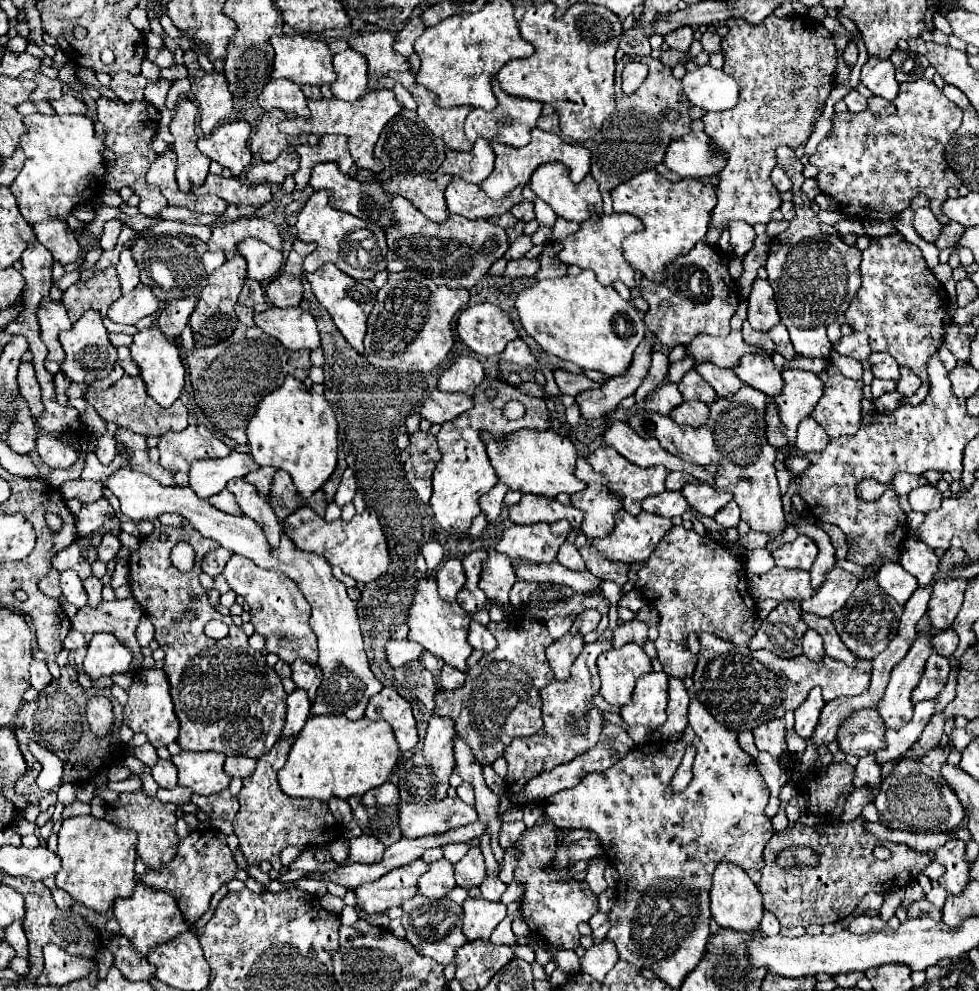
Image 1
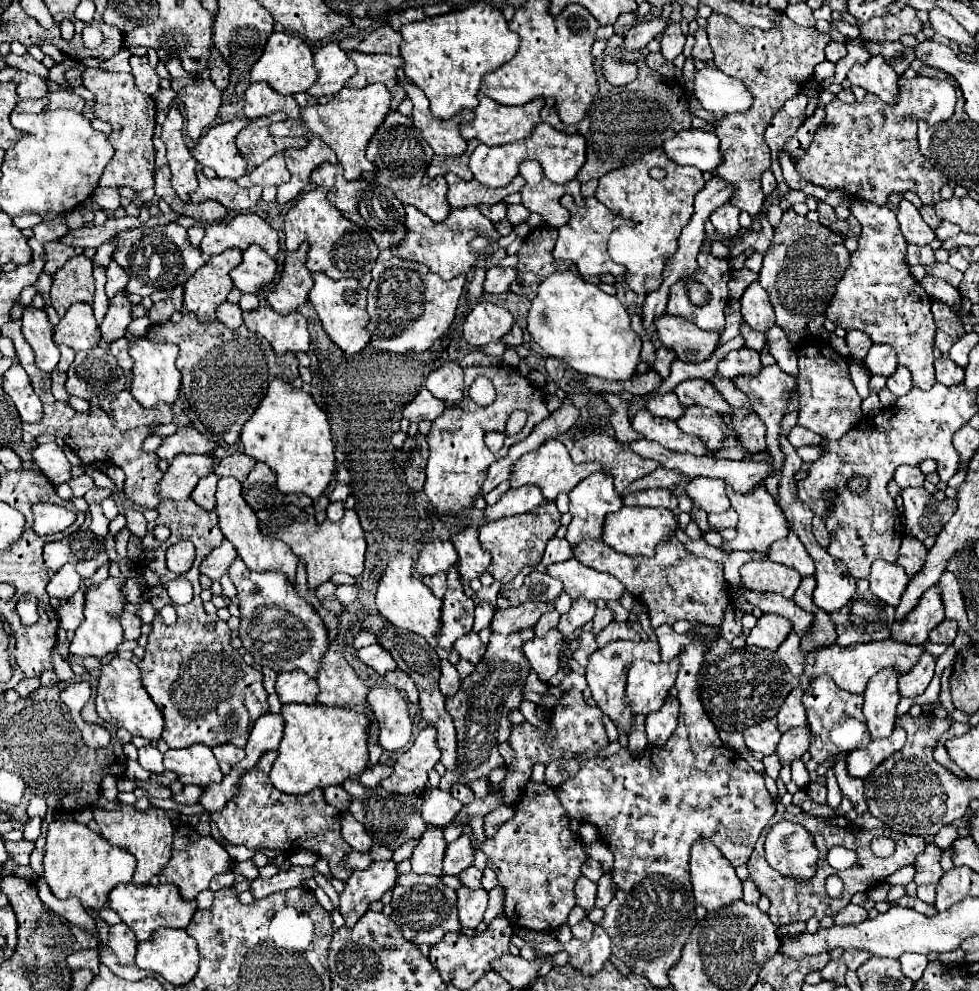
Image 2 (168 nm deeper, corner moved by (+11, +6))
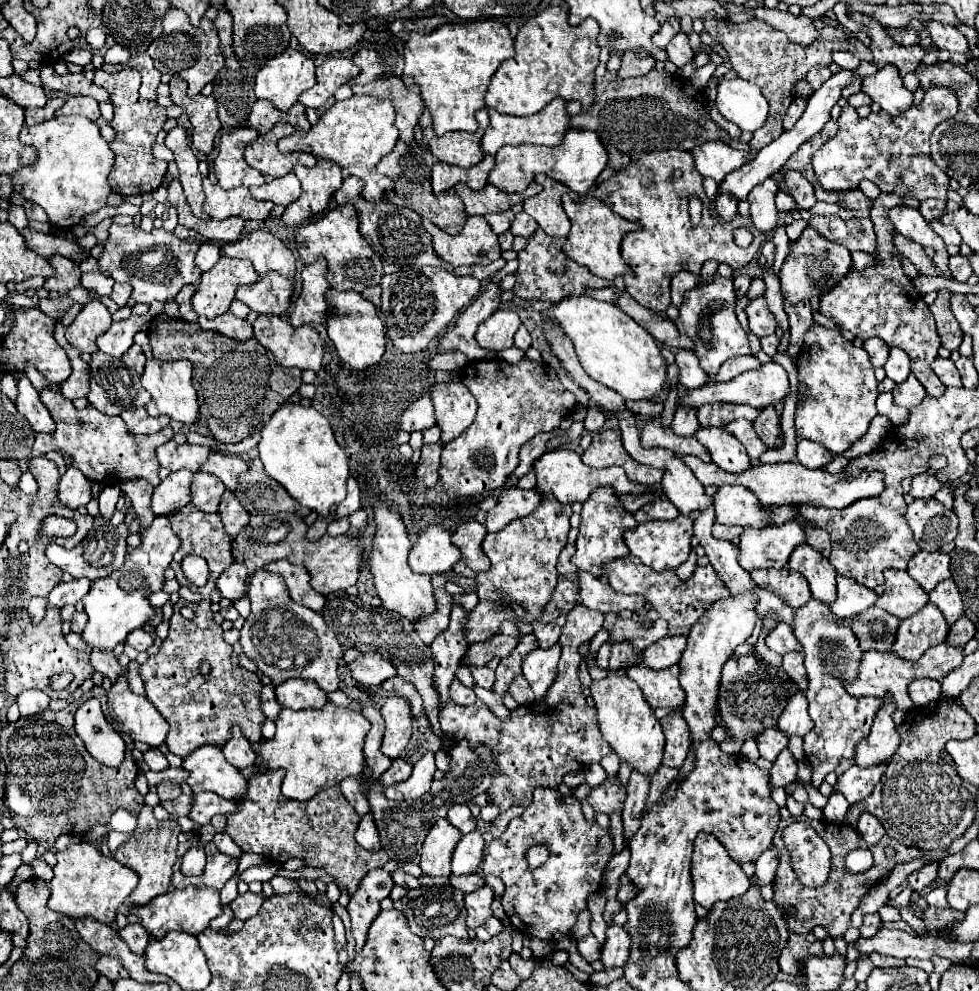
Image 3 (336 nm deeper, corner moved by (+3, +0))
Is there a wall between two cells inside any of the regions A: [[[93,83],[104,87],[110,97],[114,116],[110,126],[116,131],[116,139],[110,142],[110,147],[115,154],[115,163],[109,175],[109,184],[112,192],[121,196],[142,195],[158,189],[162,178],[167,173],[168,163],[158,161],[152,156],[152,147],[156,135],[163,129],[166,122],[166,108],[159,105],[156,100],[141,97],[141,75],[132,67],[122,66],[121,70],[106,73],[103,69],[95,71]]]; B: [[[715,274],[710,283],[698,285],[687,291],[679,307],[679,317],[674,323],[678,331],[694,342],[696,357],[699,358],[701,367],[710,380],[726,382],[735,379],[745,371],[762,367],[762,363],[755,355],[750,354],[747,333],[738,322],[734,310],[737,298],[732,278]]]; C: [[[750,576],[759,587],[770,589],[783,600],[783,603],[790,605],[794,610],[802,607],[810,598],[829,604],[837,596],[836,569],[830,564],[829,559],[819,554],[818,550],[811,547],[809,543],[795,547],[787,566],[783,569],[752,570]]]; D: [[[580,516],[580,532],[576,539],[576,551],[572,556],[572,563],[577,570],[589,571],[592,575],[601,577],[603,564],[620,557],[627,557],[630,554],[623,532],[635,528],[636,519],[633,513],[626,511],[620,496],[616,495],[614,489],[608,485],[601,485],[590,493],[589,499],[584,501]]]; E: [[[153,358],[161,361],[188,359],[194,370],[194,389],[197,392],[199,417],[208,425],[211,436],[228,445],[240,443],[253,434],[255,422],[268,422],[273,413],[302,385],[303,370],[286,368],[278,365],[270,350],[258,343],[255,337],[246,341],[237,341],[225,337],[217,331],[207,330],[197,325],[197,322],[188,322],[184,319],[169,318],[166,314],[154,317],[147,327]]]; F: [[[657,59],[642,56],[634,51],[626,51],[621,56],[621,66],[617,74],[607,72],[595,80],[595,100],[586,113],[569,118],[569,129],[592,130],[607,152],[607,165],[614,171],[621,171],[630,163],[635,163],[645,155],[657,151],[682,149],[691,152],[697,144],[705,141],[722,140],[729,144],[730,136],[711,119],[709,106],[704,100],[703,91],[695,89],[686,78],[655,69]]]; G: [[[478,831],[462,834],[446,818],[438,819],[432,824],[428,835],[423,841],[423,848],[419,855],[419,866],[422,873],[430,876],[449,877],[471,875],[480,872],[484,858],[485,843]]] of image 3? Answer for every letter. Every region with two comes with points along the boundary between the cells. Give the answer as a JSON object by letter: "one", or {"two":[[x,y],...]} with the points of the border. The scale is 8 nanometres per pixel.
{"A":"one","B":{"two":[[749,354],[728,358],[719,367],[713,379]]},"C":{"two":[[787,566],[797,570],[804,577],[812,597]]},"D":"one","E":"one","F":{"two":[[653,68],[638,76],[619,79],[616,76],[617,74]]},"G":{"two":[[463,834],[453,848],[450,859],[451,874]]}}

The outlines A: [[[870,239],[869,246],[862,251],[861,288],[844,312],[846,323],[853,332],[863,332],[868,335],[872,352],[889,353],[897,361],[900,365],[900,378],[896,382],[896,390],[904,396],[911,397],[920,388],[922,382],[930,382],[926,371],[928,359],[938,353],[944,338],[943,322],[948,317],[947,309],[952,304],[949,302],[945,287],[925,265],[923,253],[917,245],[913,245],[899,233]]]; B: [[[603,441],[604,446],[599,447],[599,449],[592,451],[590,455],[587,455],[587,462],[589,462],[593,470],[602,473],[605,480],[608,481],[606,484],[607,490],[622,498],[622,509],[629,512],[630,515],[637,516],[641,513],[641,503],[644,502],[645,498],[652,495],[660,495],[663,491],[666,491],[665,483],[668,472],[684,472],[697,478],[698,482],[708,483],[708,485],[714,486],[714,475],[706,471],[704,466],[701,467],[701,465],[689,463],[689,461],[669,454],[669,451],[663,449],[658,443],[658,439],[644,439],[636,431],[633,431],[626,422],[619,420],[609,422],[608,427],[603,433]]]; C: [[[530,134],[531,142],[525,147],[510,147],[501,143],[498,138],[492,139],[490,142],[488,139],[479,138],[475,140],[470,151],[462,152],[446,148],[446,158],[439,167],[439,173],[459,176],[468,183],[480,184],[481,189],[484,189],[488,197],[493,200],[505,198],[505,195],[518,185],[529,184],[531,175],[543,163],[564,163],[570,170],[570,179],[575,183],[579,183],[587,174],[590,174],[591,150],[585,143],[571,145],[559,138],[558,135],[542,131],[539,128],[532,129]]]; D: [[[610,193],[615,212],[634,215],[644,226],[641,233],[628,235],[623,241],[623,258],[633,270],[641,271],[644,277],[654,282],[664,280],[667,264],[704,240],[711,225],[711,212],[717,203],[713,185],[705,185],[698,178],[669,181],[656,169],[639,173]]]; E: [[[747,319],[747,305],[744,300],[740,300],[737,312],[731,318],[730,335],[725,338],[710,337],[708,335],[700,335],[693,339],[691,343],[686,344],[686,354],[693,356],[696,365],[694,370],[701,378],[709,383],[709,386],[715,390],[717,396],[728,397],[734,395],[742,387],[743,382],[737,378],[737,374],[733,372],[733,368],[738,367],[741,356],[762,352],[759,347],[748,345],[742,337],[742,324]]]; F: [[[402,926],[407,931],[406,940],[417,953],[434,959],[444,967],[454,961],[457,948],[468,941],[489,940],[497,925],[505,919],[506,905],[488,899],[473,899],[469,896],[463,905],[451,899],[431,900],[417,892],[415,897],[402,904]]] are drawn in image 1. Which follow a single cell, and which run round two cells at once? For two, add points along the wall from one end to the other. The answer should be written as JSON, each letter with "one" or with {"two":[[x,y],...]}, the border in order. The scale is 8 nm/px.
{"A":{"two":[[900,366],[904,365],[912,370],[922,381]]},"B":{"two":[[604,446],[612,446],[627,460],[638,466],[646,467],[661,464],[667,472]]},"C":{"two":[[490,142],[495,155],[492,170],[480,184]]},"D":"one","E":{"two":[[696,362],[710,361],[718,366],[732,369]]},"F":{"two":[[462,906],[461,931],[467,941]]}}

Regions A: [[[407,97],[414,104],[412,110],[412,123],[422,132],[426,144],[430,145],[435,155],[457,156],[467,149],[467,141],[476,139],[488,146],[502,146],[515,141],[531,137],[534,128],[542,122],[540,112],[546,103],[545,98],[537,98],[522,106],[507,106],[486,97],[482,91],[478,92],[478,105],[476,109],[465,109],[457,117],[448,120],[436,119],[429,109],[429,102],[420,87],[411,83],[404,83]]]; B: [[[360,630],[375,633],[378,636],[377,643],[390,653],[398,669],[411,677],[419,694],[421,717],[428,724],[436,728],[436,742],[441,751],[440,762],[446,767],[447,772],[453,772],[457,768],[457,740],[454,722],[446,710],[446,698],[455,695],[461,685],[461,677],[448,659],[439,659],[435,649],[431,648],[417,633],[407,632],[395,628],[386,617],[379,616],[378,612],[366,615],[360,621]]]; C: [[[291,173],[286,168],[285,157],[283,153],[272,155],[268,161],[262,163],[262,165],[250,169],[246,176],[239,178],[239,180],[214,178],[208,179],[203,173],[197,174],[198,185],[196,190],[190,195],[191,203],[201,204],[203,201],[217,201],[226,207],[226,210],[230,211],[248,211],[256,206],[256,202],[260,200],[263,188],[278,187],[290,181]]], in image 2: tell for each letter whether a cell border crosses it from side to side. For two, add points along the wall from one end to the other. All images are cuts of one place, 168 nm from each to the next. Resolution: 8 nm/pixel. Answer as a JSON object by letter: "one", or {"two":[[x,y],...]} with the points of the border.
{"A":{"two":[[473,110],[474,115],[471,121],[459,128],[461,136],[466,141]]},"B":{"two":[[440,660],[438,665],[440,672],[438,687],[445,698]]},"C":{"two":[[235,182],[244,187],[255,184],[263,187]]}}

